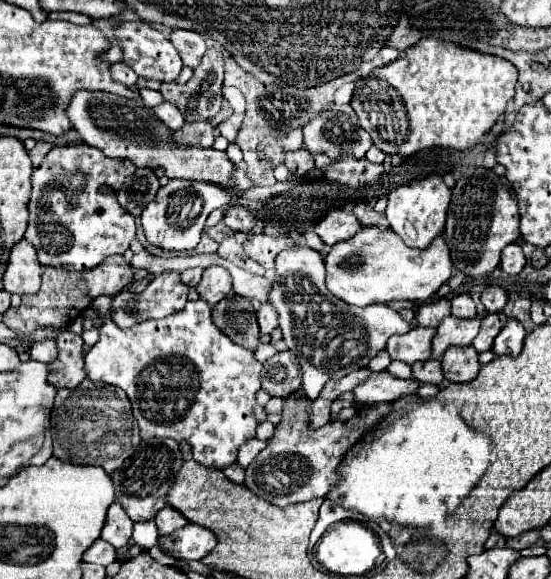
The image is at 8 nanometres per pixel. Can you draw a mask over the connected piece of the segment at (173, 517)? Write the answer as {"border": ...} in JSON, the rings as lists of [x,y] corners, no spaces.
{"border":[[[165,506],[163,510],[159,510],[159,514],[155,514],[155,522],[159,526],[159,534],[173,534],[175,530],[187,524],[183,514],[179,514],[177,510],[171,510],[171,506]]]}

